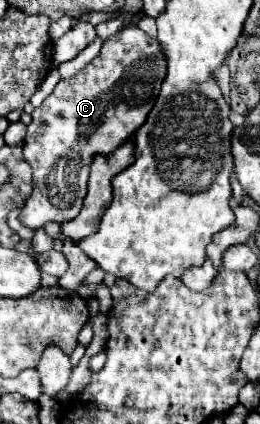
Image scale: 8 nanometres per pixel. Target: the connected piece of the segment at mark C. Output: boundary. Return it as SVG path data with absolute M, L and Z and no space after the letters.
M128 24L128 26L124 26L116 36L104 40L104 46L102 46L100 54L98 54L90 64L86 64L76 76L66 78L66 80L60 80L60 82L56 84L54 92L42 102L40 108L36 108L36 110L32 112L32 124L28 126L28 132L26 132L26 138L24 138L24 158L26 158L26 162L28 162L28 164L32 166L32 170L34 170L34 190L32 190L32 194L28 196L28 200L24 202L22 212L20 212L20 220L22 220L24 226L28 226L28 228L32 228L32 230L38 230L38 228L42 228L42 226L48 224L48 222L60 222L60 224L62 224L62 222L68 222L68 220L72 220L72 218L78 216L78 212L80 212L80 208L82 208L82 200L84 200L84 196L86 196L86 182L88 182L88 172L90 172L90 164L92 164L94 156L96 156L96 154L110 154L110 152L114 152L122 142L126 142L126 140L146 122L148 112L152 110L152 106L154 106L154 102L156 102L156 98L158 98L158 94L160 94L160 84L162 84L162 80L166 78L166 66L168 66L168 64L166 64L166 56L164 56L164 52L162 52L158 40L156 40L156 38L150 38L148 34L144 34L136 24Z

